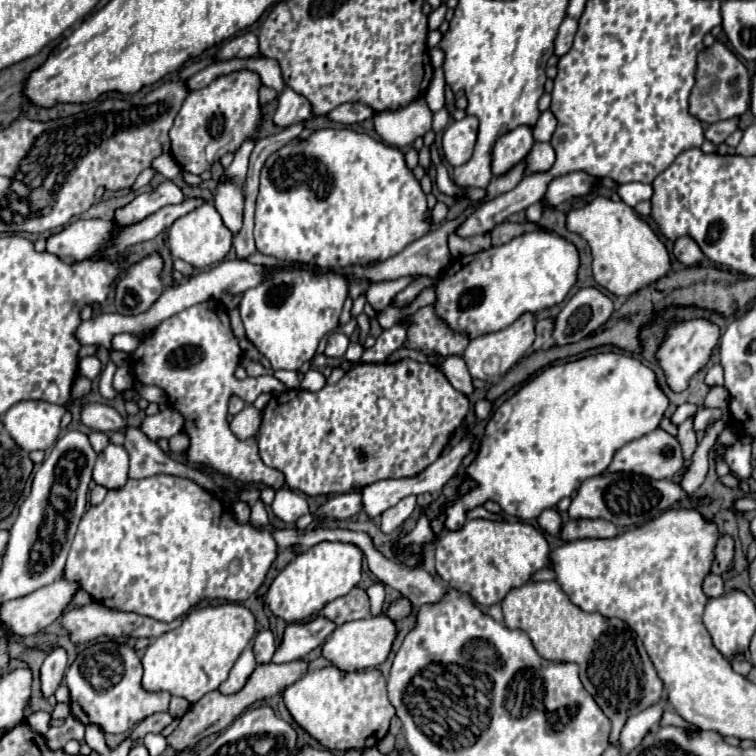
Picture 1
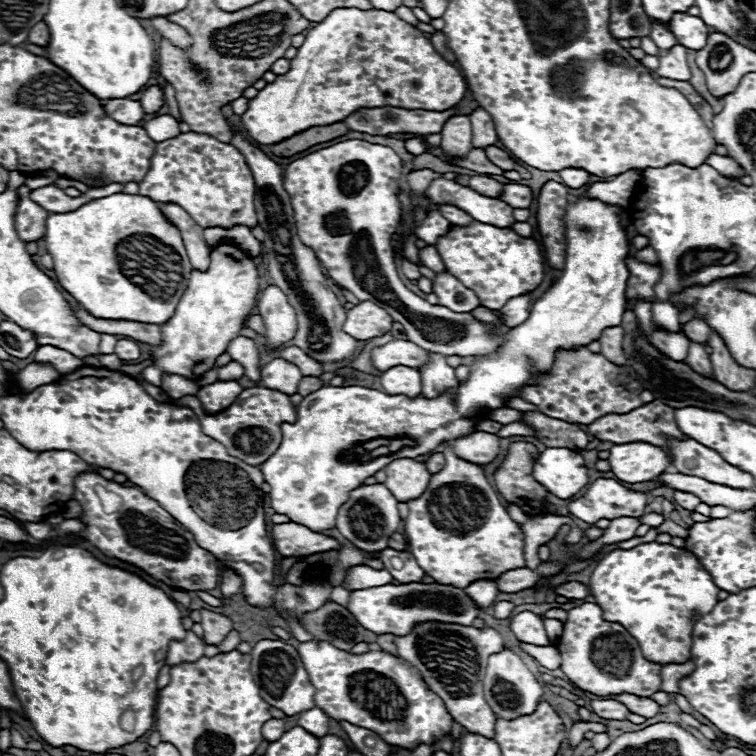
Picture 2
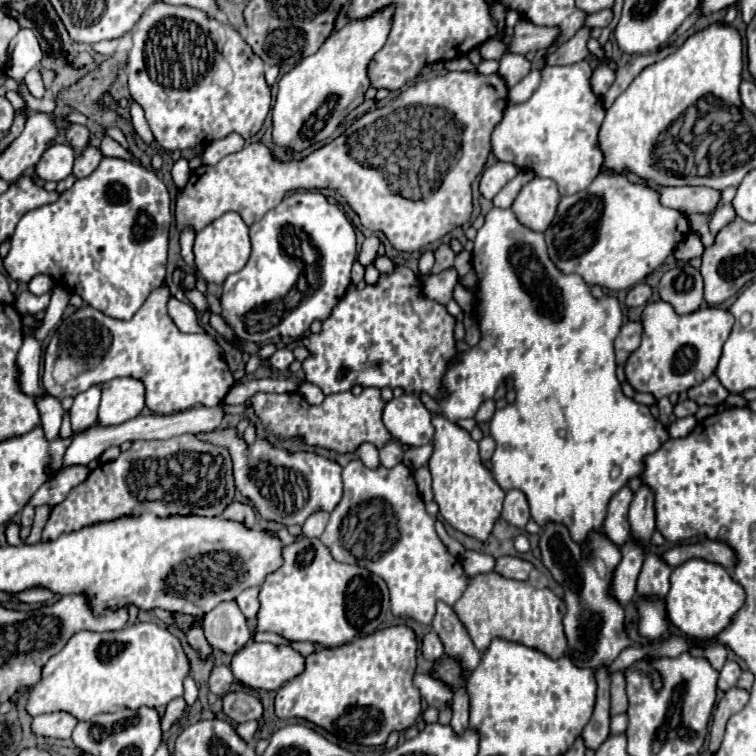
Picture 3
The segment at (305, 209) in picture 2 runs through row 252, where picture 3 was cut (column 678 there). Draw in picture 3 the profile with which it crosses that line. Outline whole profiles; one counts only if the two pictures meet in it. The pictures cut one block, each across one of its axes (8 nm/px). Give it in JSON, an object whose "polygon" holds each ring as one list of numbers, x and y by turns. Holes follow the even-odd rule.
{"polygon":[[660,300,660,302,652,302,644,308,642,324,644,324,644,338,642,338,640,348,628,358,626,378,634,386,636,392,650,392,656,398,662,398,662,396,670,396,672,392,676,392,676,394,686,392,692,386,704,382,706,378,710,378,714,374,720,354,722,354,722,346,732,332,734,318,728,310,714,308,714,306,702,306,700,310,692,312,692,314,680,316,674,312,674,308,670,304]]}

